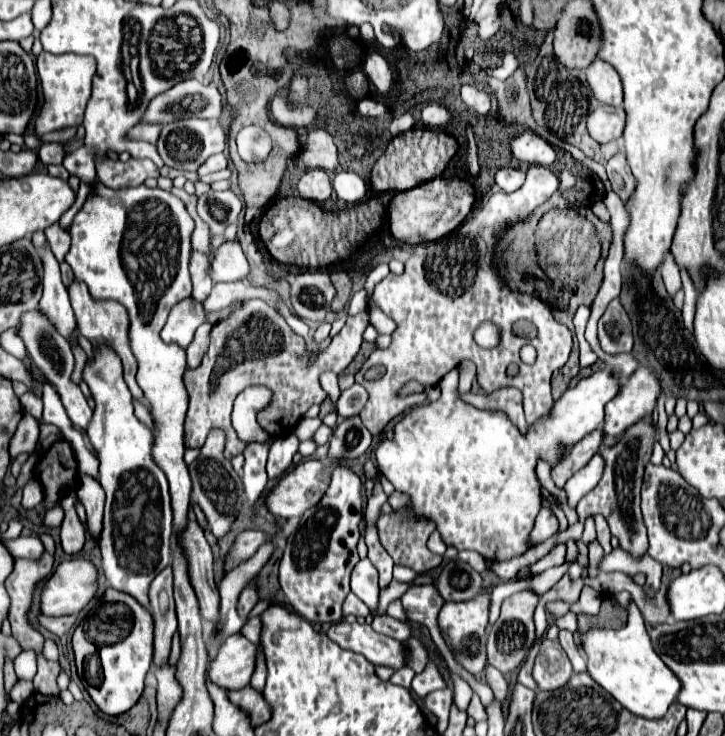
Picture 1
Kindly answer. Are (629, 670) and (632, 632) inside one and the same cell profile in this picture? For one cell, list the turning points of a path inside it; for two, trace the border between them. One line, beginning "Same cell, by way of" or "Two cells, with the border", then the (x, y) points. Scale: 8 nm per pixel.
Same cell, by way of (633, 651)

